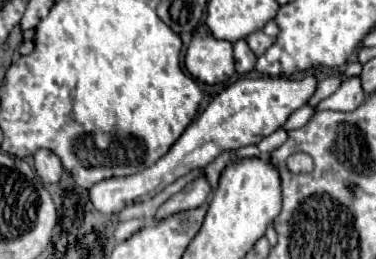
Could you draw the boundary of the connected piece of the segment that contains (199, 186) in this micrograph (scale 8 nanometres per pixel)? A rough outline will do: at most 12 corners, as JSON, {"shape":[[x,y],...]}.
{"shape":[[205,176],[187,184],[155,212],[155,222],[199,208],[211,194]]}

